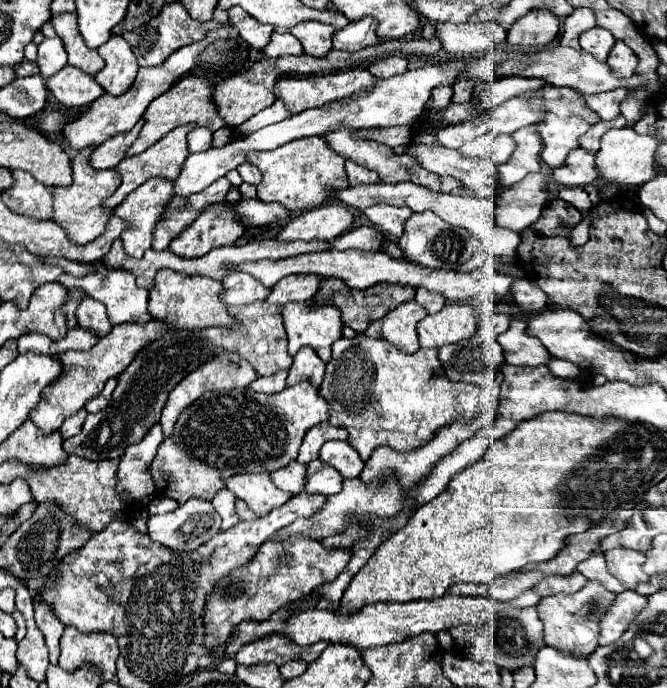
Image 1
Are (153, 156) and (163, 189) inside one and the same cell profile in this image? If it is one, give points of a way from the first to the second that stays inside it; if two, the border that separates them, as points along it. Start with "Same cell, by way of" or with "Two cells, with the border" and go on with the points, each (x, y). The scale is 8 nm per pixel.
Two cells, with the border (112, 211), (133, 190), (136, 190), (149, 178), (160, 176), (174, 181)

